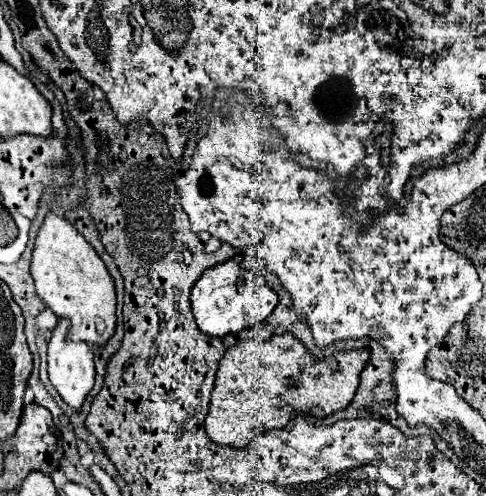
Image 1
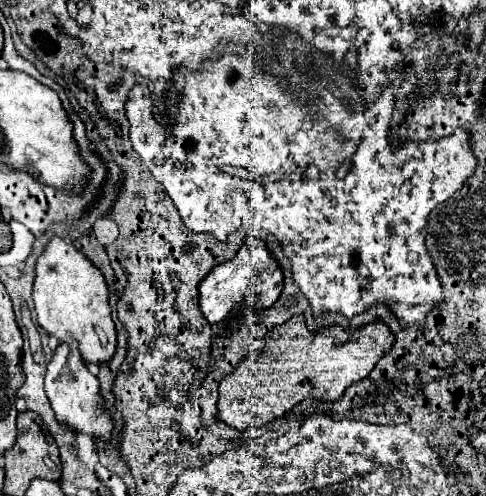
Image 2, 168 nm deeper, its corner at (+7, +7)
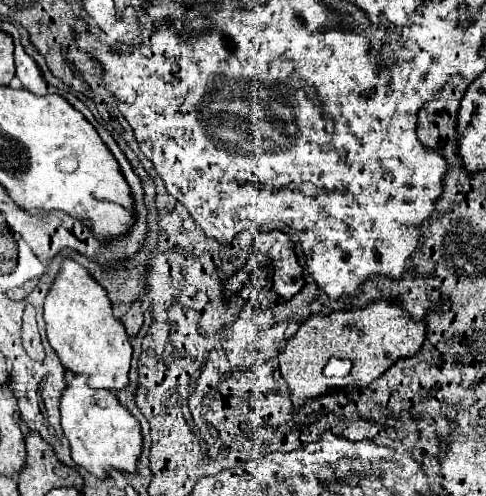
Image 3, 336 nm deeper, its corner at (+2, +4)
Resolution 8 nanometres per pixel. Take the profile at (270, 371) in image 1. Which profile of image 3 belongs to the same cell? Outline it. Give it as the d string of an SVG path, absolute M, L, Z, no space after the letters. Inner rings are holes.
M378 299L364 309L336 311L326 317L314 315L304 321L298 333L280 353L280 371L288 383L294 411L304 401L326 395L336 389L366 387L370 381L384 375L398 359L416 355L426 339L426 321L414 321L396 301ZM330 357L346 357L352 361L352 371L346 379L326 379L322 369Z

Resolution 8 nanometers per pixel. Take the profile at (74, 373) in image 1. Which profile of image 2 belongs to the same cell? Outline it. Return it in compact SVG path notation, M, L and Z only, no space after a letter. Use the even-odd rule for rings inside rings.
M75 340L61 342L53 352L53 358L47 366L47 376L45 376L45 392L47 392L47 398L51 400L57 420L69 426L71 430L85 432L89 436L101 436L103 440L109 440L113 422L111 422L111 416L105 410L101 410L103 398L97 394L97 390L99 390L99 382L87 370L85 360L77 348L77 342Z

